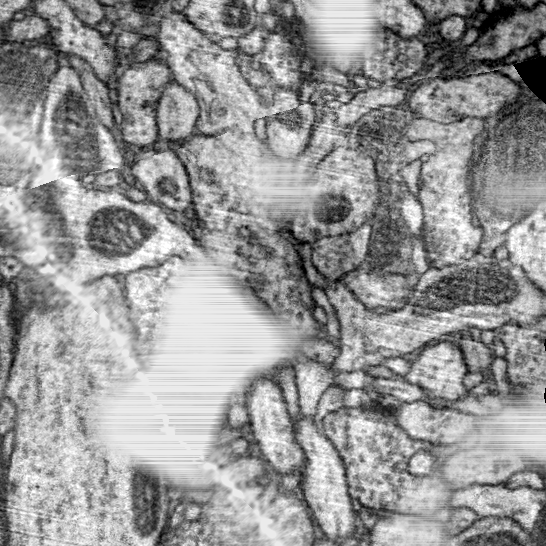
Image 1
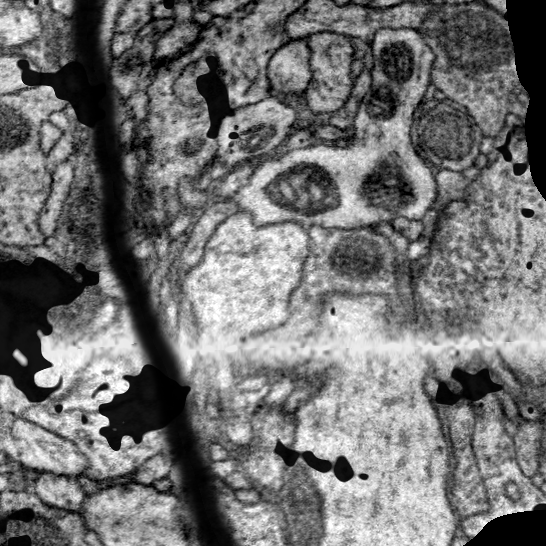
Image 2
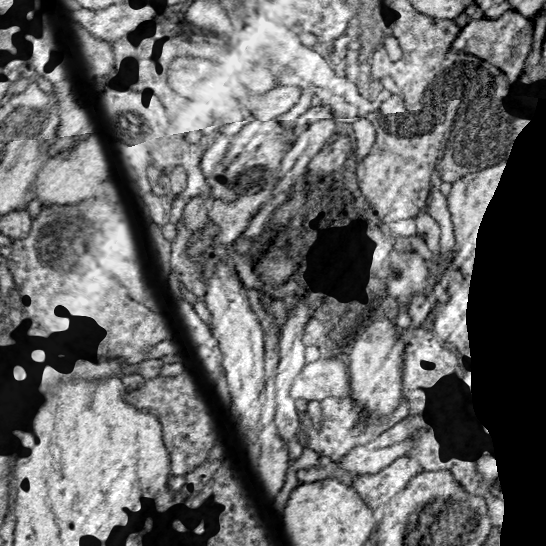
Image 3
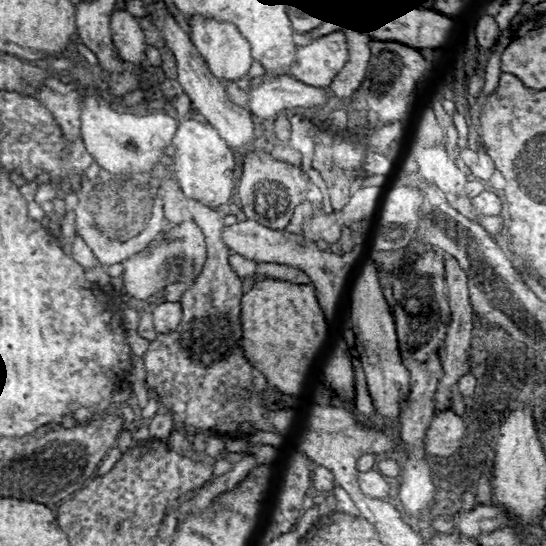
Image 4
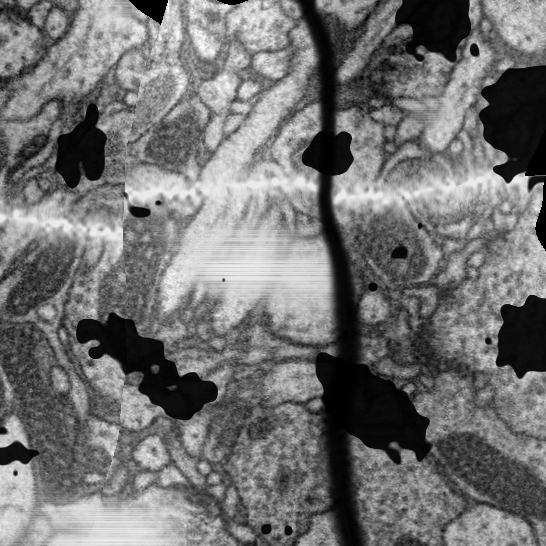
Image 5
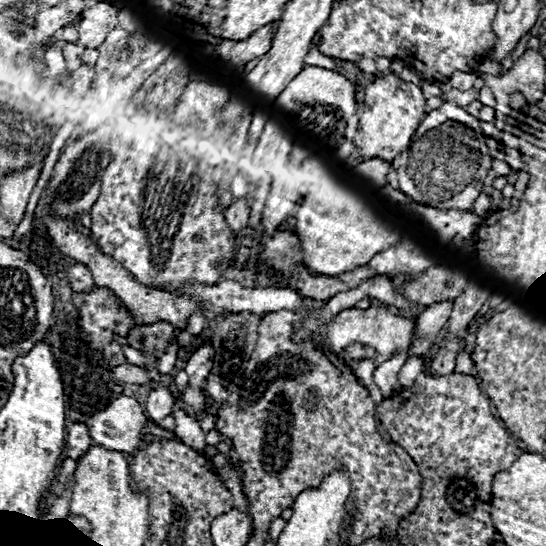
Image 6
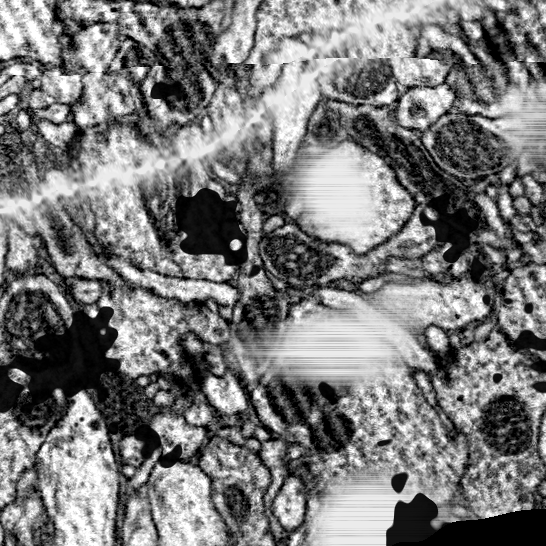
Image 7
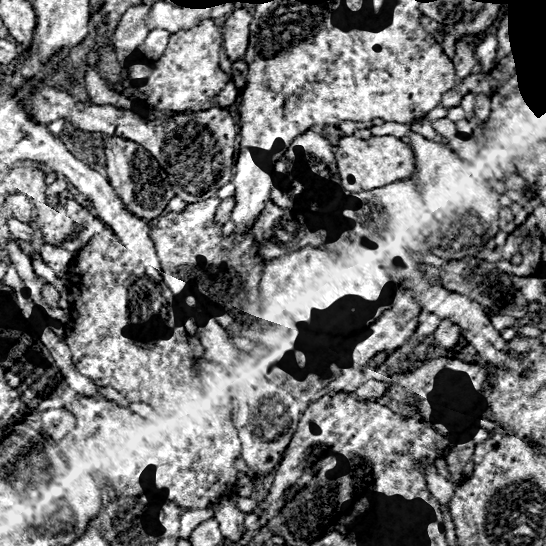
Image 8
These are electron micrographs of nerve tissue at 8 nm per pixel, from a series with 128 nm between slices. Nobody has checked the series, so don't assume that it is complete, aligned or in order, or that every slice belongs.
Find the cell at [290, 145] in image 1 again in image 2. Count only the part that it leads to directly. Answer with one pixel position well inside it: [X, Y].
[126, 69]

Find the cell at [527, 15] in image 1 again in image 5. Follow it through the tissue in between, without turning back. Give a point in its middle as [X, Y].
[19, 45]

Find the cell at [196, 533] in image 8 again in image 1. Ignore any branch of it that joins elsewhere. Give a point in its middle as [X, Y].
[249, 469]

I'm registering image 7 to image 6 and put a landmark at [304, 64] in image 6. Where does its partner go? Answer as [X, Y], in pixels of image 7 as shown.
[261, 29]

